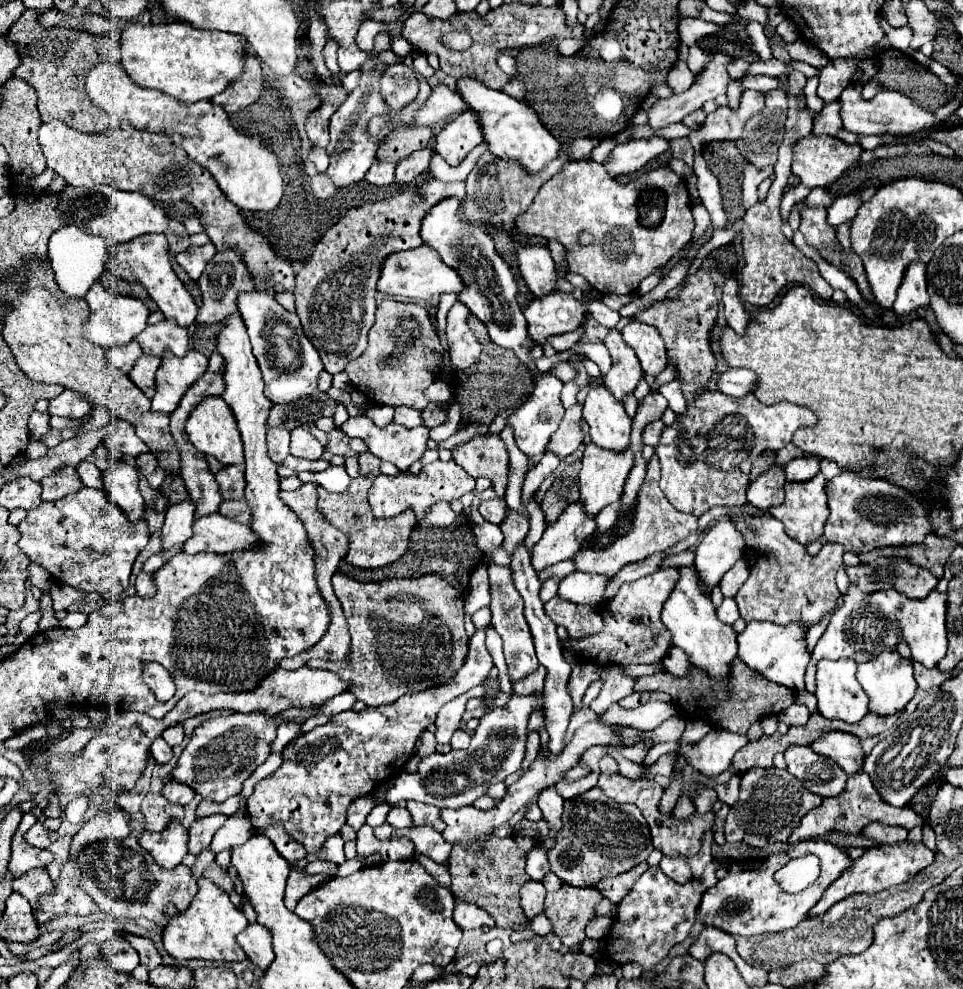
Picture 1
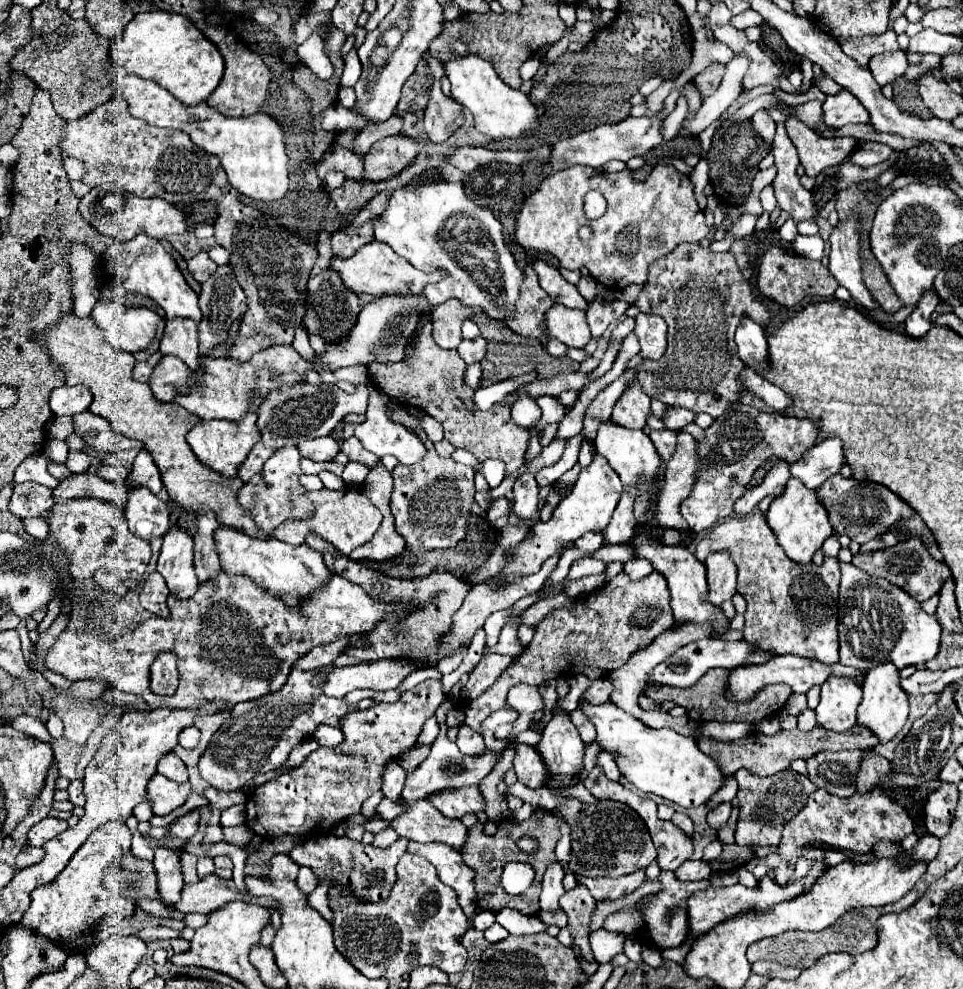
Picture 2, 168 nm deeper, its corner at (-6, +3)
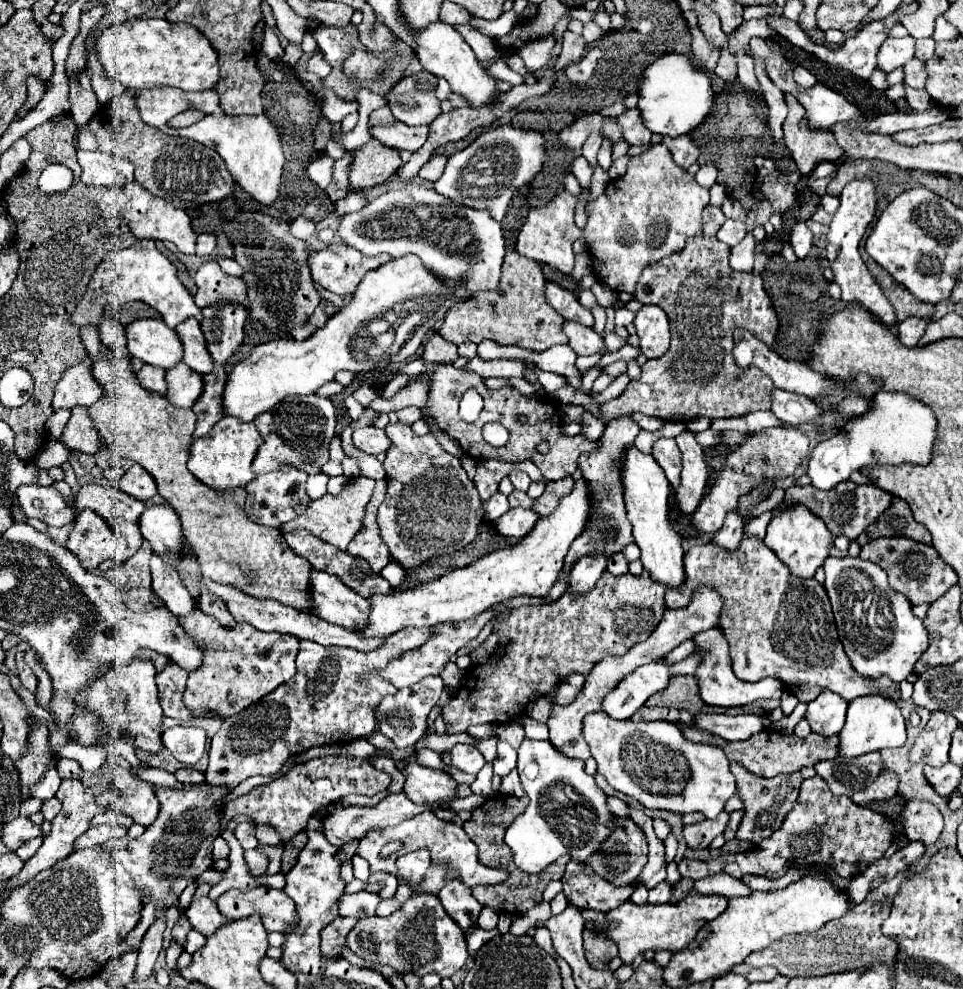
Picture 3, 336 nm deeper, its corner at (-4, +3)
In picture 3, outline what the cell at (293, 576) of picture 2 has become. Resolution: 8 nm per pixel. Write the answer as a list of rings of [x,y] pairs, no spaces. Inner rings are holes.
[[[323,571],[311,575],[313,613],[333,625],[357,631],[369,625],[369,601],[353,593],[343,581]]]

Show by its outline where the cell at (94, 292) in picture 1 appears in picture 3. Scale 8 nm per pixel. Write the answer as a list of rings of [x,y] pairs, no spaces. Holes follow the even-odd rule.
[[[109,315],[103,317],[101,325],[99,325],[99,335],[103,345],[113,347],[113,349],[123,349],[127,345],[125,341],[125,327],[119,325],[115,319],[111,319]]]

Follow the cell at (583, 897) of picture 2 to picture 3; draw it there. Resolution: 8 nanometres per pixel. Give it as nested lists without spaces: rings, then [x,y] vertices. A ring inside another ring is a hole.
[[[585,923],[585,933],[583,933],[583,943],[585,943],[585,959],[593,969],[607,969],[609,961],[617,957],[617,945],[607,941],[605,937],[595,937],[593,931],[589,929],[589,923]]]

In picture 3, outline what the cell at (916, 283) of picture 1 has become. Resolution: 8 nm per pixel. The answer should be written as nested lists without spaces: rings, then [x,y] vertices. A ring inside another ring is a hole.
[[[909,317],[909,319],[901,321],[899,323],[899,341],[905,347],[915,347],[927,329],[927,323],[929,323],[927,319],[917,319],[917,317]]]

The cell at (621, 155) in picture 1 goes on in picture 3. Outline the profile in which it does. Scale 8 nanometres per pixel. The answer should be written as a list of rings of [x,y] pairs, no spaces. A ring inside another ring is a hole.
[[[761,17],[761,19],[749,19],[749,21],[743,21],[743,25],[733,33],[733,37],[729,39],[731,45],[735,45],[737,49],[745,51],[745,45],[749,43],[749,39],[753,35],[761,35],[763,39],[771,39],[777,35],[775,29],[771,29],[771,25],[767,23],[767,17]]]

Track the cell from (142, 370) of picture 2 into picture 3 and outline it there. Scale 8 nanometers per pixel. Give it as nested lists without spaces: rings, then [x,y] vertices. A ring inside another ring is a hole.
[[[143,365],[143,369],[137,373],[137,381],[143,389],[149,393],[159,393],[167,395],[167,385],[165,385],[165,371],[157,369],[153,365]]]

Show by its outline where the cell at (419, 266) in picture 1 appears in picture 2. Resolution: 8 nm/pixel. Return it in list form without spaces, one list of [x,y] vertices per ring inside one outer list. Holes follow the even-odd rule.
[[[373,241],[373,243],[363,245],[359,249],[359,253],[355,253],[349,259],[333,259],[331,267],[335,271],[339,271],[343,283],[351,291],[355,291],[359,295],[367,293],[367,295],[375,295],[375,297],[383,297],[385,293],[415,293],[415,295],[419,295],[419,293],[423,293],[425,285],[441,281],[441,277],[447,275],[443,271],[423,273],[423,271],[415,269],[409,261],[399,257],[389,245],[383,245],[383,241]]]

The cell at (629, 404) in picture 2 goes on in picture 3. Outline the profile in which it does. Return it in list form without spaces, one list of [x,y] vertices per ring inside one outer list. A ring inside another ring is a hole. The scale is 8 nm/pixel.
[[[619,417],[611,423],[607,423],[607,429],[603,437],[597,441],[597,449],[591,453],[583,453],[577,459],[577,469],[581,471],[583,479],[589,485],[589,497],[593,499],[593,515],[589,519],[589,525],[585,525],[585,533],[573,541],[569,547],[569,553],[565,557],[567,565],[573,565],[577,559],[597,553],[609,553],[615,555],[623,551],[629,543],[633,543],[631,525],[625,513],[625,501],[623,501],[623,489],[621,489],[621,457],[625,457],[625,449],[633,445],[635,437],[639,435],[639,427],[629,417]]]

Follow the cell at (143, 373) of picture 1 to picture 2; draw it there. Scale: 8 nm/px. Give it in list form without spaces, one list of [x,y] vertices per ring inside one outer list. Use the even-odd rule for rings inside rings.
[[[163,357],[151,373],[149,387],[159,401],[173,401],[177,389],[185,389],[189,367],[177,357]]]

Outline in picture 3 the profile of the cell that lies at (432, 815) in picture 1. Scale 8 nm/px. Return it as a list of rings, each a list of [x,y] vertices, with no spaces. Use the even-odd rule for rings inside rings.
[[[425,811],[425,813],[415,815],[411,819],[405,819],[405,821],[401,821],[395,827],[385,827],[385,829],[379,829],[379,831],[369,831],[359,841],[359,847],[355,851],[355,855],[367,859],[371,873],[379,873],[379,871],[381,873],[389,873],[389,875],[397,877],[399,883],[409,885],[397,873],[397,867],[395,867],[393,859],[391,861],[383,861],[379,857],[381,847],[385,843],[389,843],[389,841],[403,841],[405,843],[403,853],[409,853],[409,851],[415,851],[415,849],[429,849],[429,853],[431,853],[431,867],[427,869],[427,873],[425,873],[425,877],[423,877],[423,881],[419,885],[411,885],[419,893],[433,893],[433,895],[437,895],[443,889],[443,885],[445,885],[445,881],[447,881],[449,875],[453,875],[457,881],[465,883],[467,887],[475,887],[475,885],[501,885],[501,883],[507,881],[507,873],[505,871],[481,865],[481,861],[477,859],[477,845],[469,839],[469,835],[463,831],[463,827],[459,827],[459,825],[455,825],[451,821],[441,821],[431,811]]]

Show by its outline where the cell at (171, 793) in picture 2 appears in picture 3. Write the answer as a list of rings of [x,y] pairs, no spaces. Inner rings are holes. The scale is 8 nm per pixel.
[[[119,765],[117,769],[107,767],[107,773],[113,779],[117,777],[117,791],[109,793],[105,799],[99,797],[99,801],[111,811],[131,817],[137,825],[151,825],[159,813],[159,801],[151,783],[135,779],[127,765]]]

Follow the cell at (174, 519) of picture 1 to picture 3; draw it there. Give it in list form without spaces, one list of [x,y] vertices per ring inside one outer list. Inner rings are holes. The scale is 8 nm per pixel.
[[[163,555],[151,557],[151,587],[153,593],[163,601],[163,605],[175,615],[175,617],[187,617],[189,611],[195,609],[195,603],[189,595],[189,591],[183,587],[177,569],[165,565]]]

